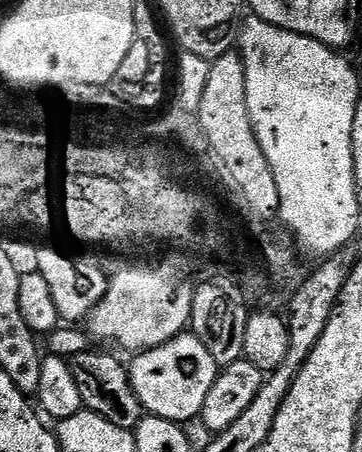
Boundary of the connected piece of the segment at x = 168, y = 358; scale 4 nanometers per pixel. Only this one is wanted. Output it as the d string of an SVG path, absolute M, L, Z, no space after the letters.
M190 331L180 333L174 339L162 343L153 349L143 350L131 358L127 366L128 378L132 384L134 395L140 401L141 410L145 414L152 414L164 420L185 423L196 421L202 411L202 403L206 403L206 395L210 395L210 387L214 387L218 366L214 355L202 347L202 343Z

